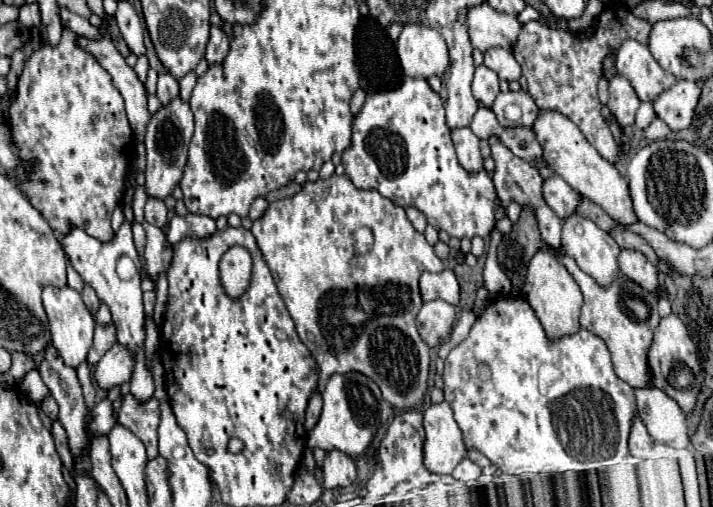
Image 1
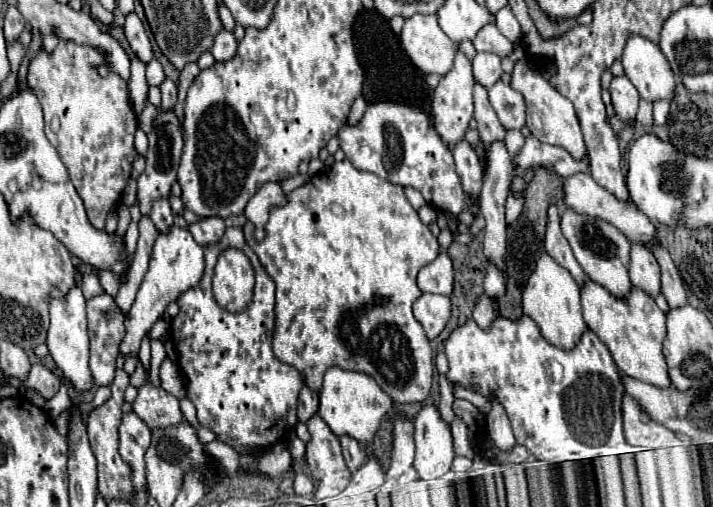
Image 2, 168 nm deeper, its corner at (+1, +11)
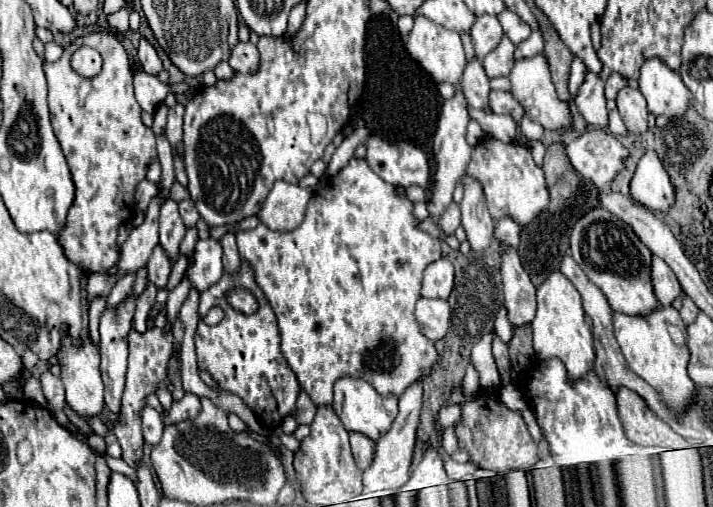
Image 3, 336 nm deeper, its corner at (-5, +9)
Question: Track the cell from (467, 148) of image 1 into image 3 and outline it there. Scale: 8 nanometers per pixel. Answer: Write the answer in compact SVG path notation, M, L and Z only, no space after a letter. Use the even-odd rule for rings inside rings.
M465 176L465 196L461 200L461 214L463 214L463 228L467 232L467 240L473 252L483 252L489 248L493 240L493 226L495 222L489 218L485 206L485 194L481 194L481 186L473 182L473 178Z

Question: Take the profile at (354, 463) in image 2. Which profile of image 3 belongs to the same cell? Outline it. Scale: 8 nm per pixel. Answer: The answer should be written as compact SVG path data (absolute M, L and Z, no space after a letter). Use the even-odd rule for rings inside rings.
M351 432L351 448L353 448L353 456L355 462L361 470L369 468L369 464L373 462L373 452L375 452L375 442L371 438L367 438L365 434L359 432Z

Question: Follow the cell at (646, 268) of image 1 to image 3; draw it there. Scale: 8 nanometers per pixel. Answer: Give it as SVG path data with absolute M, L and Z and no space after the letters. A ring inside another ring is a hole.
M653 258L653 288L655 288L655 296L661 302L661 306L671 306L671 302L683 292L681 284L677 282L677 276L673 274L673 270L661 260L661 258Z

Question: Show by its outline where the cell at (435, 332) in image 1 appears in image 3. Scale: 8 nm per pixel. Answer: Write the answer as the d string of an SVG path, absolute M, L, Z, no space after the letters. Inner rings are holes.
M421 298L415 308L415 318L421 326L421 332L431 340L437 342L447 334L451 310L447 300L429 300Z

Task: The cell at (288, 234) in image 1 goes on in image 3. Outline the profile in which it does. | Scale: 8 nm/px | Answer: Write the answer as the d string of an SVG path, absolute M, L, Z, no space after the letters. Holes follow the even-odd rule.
M351 158L349 164L337 176L329 178L329 182L317 190L317 194L309 200L305 220L297 230L281 234L281 232L263 228L263 224L259 224L253 230L245 230L245 232L239 230L235 236L237 236L237 246L239 246L241 258L251 264L251 268L255 272L255 282L265 292L265 298L277 316L277 324L279 324L279 332L281 332L281 352L283 352L289 368L295 372L301 390L305 390L311 396L315 406L329 406L333 402L333 384L337 378L343 378L343 376L367 380L381 396L397 396L399 398L407 386L411 386L413 382L417 382L417 378L423 378L425 374L431 372L431 366L437 362L437 350L435 350L433 342L429 342L429 338L425 338L421 334L421 328L417 326L413 310L415 310L415 302L421 298L423 270L431 262L441 258L441 240L433 238L431 234L417 228L417 218L413 216L413 204L409 202L409 198L399 196L395 186L381 180L371 170L371 166L367 164L365 158L361 158L361 160Z

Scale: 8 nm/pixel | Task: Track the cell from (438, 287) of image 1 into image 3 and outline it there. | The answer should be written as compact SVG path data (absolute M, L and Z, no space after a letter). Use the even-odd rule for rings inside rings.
M443 256L431 262L423 274L423 298L449 298L453 290L453 264Z

